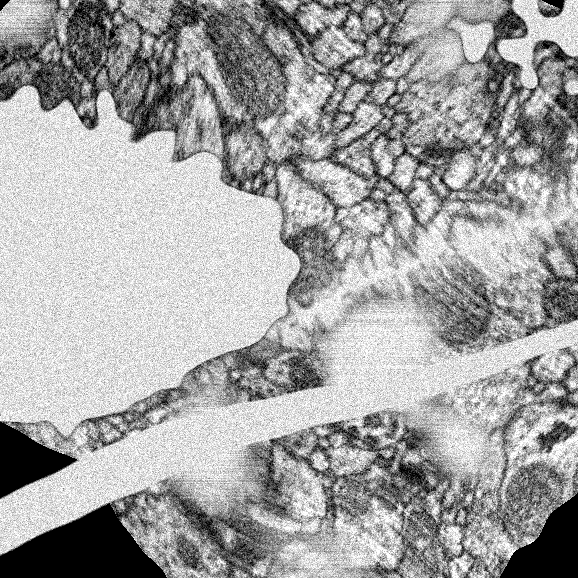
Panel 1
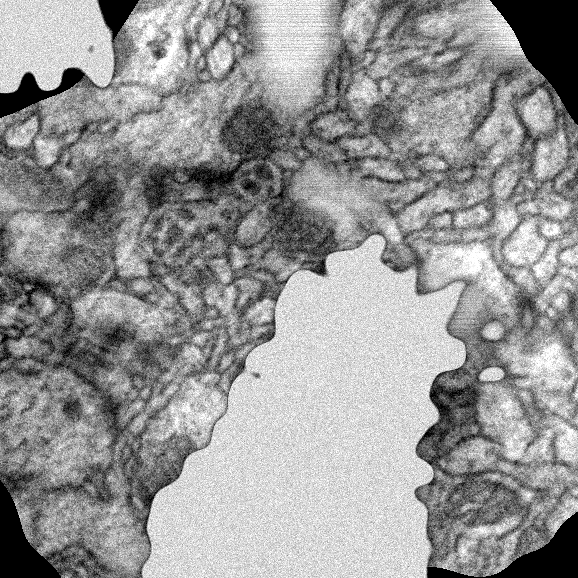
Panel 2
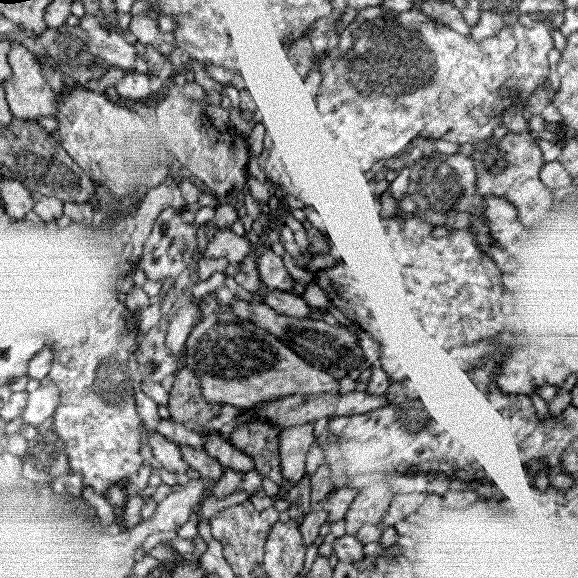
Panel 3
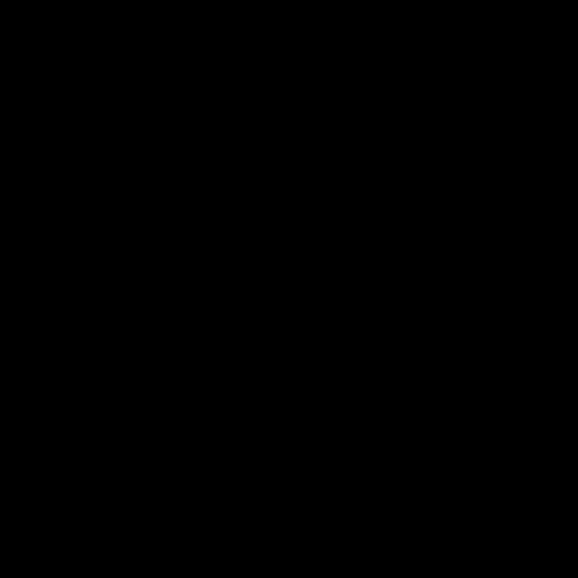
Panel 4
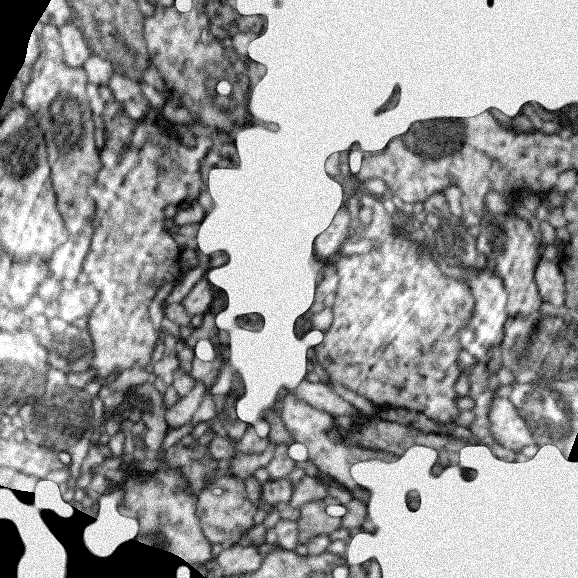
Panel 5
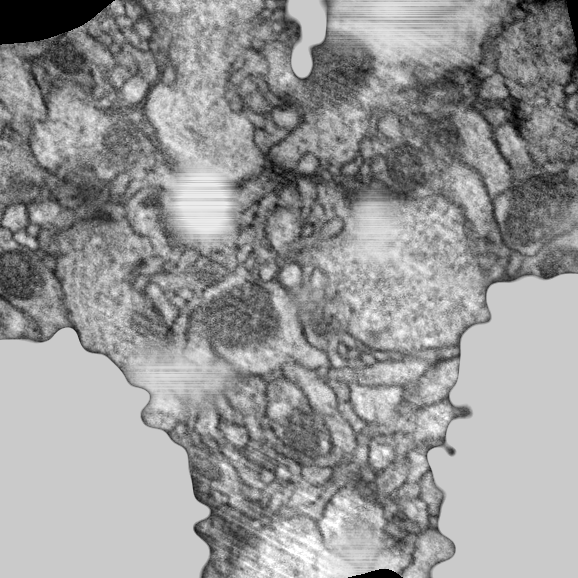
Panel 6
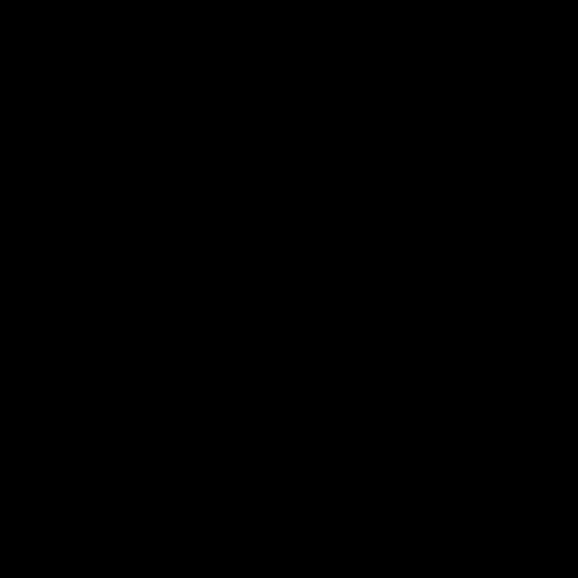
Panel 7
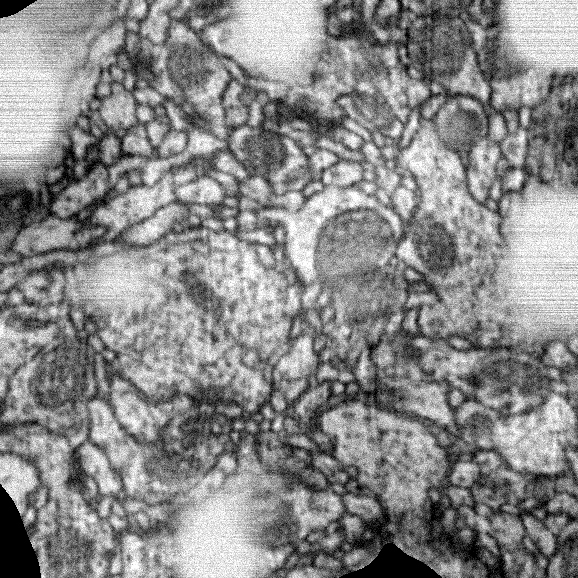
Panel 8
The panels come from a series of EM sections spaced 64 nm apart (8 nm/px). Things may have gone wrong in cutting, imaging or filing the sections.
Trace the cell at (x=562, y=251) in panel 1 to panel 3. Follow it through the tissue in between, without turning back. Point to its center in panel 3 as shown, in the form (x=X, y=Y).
(x=70, y=483)

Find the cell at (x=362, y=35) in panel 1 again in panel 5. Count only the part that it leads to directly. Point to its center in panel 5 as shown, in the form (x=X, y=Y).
(x=318, y=545)

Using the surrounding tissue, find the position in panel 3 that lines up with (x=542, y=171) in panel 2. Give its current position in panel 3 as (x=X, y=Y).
(x=322, y=565)

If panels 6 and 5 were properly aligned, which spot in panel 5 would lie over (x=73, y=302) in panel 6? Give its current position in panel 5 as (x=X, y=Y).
(x=102, y=195)

